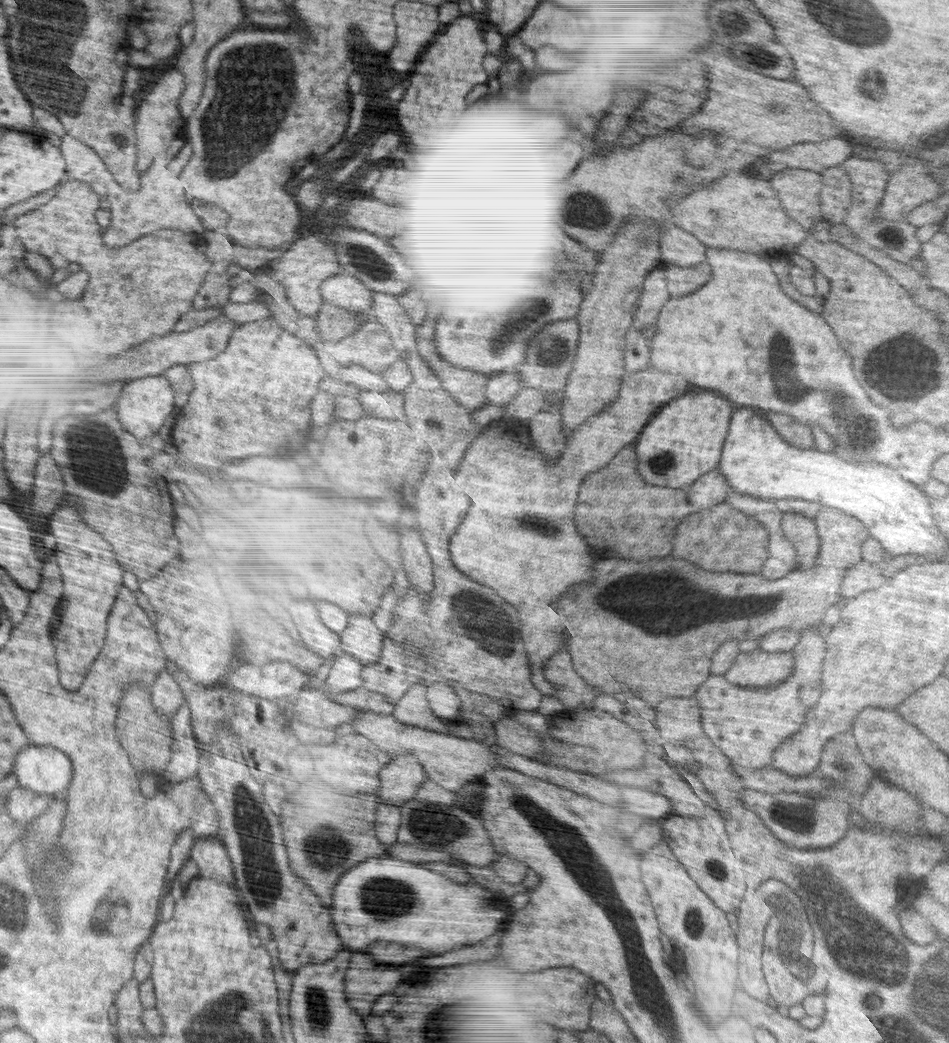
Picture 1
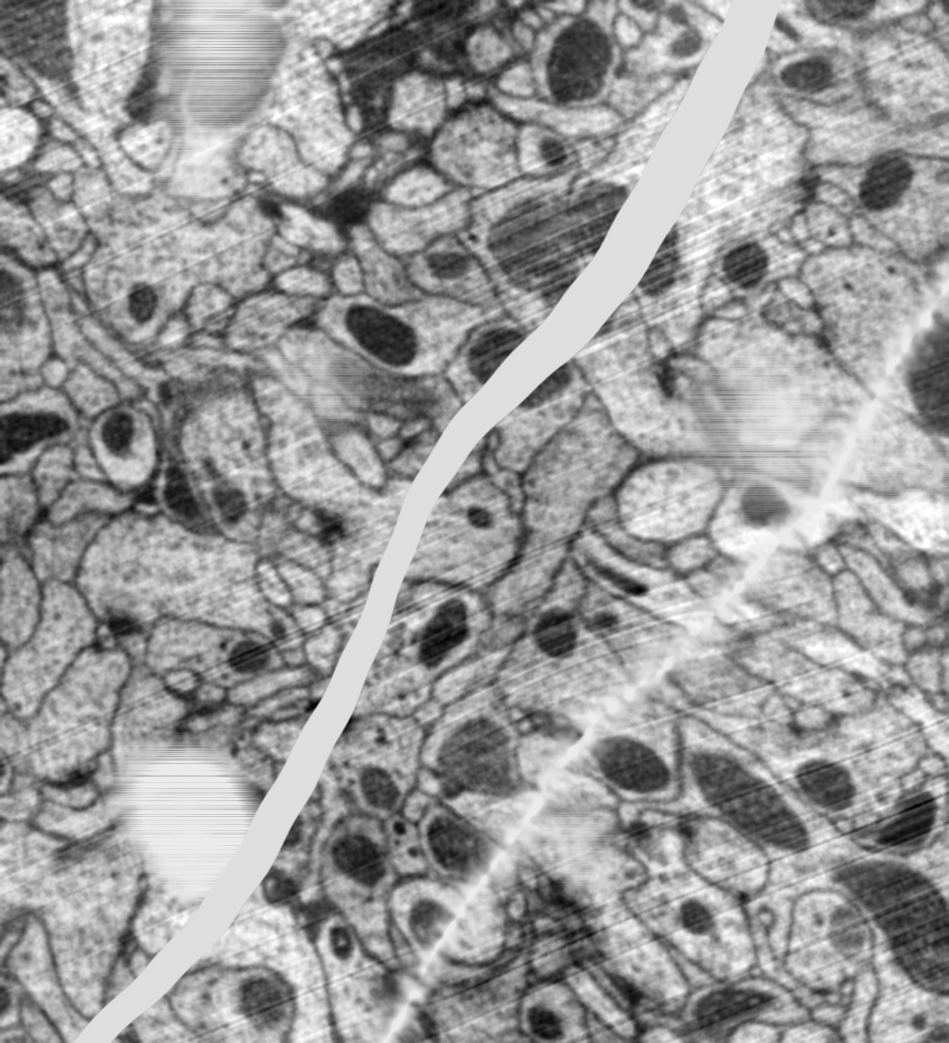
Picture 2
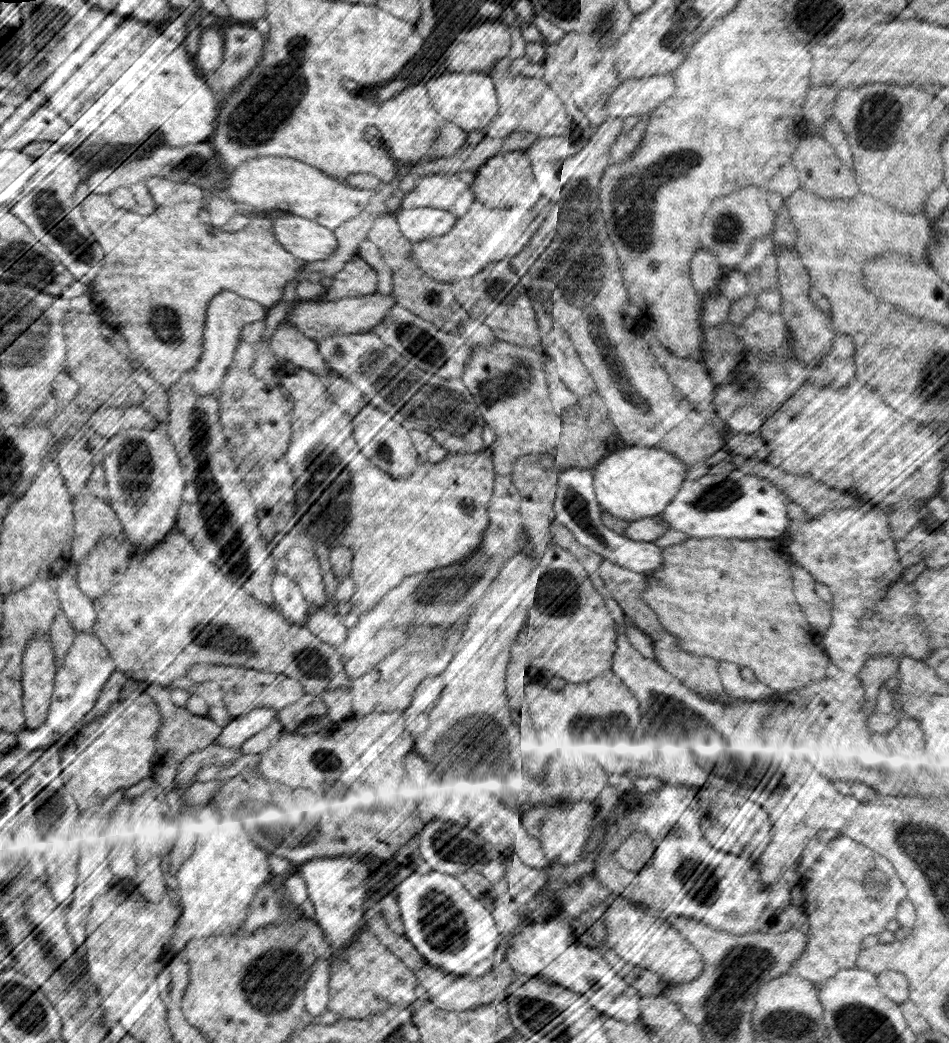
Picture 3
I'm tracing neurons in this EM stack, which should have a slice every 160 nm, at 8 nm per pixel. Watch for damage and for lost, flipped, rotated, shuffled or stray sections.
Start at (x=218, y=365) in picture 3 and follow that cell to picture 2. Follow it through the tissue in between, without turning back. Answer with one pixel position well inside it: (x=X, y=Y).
(x=208, y=300)

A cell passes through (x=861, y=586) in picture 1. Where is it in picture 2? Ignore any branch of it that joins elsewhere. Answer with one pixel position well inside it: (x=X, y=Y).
(x=858, y=614)

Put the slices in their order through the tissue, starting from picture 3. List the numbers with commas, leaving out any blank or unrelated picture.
3, 2, 1

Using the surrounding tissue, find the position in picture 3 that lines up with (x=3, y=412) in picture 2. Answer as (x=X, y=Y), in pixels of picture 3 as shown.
(x=16, y=425)

